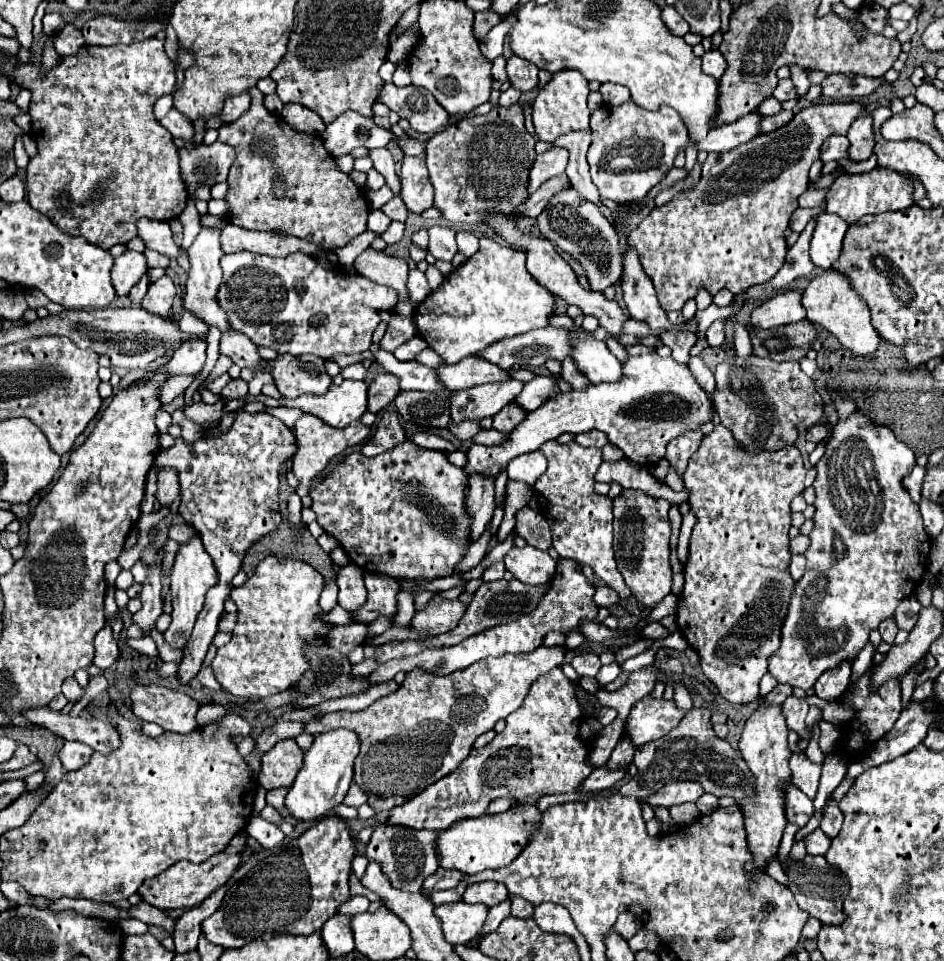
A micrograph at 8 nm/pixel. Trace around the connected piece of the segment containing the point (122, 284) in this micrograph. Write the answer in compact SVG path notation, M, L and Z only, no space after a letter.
M124 251L114 261L112 269L112 283L116 289L116 295L128 295L130 289L142 279L142 275L148 271L148 263L144 253L138 251Z

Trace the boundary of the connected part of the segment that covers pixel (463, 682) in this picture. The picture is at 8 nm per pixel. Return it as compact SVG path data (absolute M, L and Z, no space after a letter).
M542 645L526 655L502 655L502 657L490 659L490 663L478 661L446 677L438 677L432 671L418 667L406 675L404 683L392 695L356 713L350 713L350 711L328 713L320 721L310 721L306 725L306 733L318 735L322 731L330 731L332 727L346 727L358 733L362 749L354 763L354 783L360 785L360 789L368 793L368 805L376 813L380 813L380 811L386 811L386 809L392 809L410 801L414 795L422 793L428 785L452 773L458 767L458 763L466 759L476 737L492 729L498 719L506 719L512 711L516 711L522 705L524 697L528 695L528 689L534 683L534 679L562 665L566 653L568 653L566 645L554 645L554 647Z

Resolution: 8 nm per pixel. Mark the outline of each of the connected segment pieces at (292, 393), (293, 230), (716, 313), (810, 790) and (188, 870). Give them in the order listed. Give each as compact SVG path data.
M278 355L276 359L262 359L262 367L274 367L274 383L278 391L294 399L298 395L322 395L332 385L332 377L324 369L326 359L318 355Z
M255 86L248 93L252 97L250 111L246 111L238 121L222 125L218 129L218 141L228 143L236 149L236 161L234 167L230 167L228 177L228 221L256 231L278 229L308 243L314 243L324 251L334 251L348 245L354 237L366 231L368 203L364 193L354 185L350 175L338 169L336 159L326 153L322 139L318 135L294 131L290 125L286 125L286 121L280 115L270 113L264 107L264 95Z
M732 301L730 305L726 305L726 307L718 307L718 305L710 305L710 307L706 307L706 309L702 309L702 311L696 311L696 315L694 315L694 319L690 319L690 321L696 321L696 325L698 325L698 331L696 333L704 333L714 321L718 321L718 319L728 319L732 313L734 313L734 307L736 307L736 301Z
M792 753L790 757L790 769L792 769L792 783L798 785L802 793L806 793L810 799L816 797L818 781L820 781L820 765L810 763L810 759L804 753Z
M240 833L230 841L230 845L222 853L212 855L204 863L194 865L190 861L178 861L172 867L168 867L166 871L162 871L160 875L156 875L152 879L146 879L142 883L142 887L138 889L138 893L144 897L146 903L150 903L150 905L154 905L154 907L158 907L162 911L198 907L218 887L224 887L234 871L238 871L238 867L242 865L242 847L244 845L246 845L246 833Z

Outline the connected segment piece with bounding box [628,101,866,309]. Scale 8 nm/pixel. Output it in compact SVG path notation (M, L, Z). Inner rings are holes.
M852 101L852 103L830 103L830 105L810 105L810 107L802 109L802 111L798 111L798 113L792 117L792 121L786 123L784 127L780 127L780 129L776 129L776 131L772 131L772 133L756 135L756 139L750 139L750 143L744 143L742 147L734 147L734 151L708 153L708 159L706 159L706 163L702 165L700 183L698 183L692 191L678 195L676 199L672 199L672 201L666 203L664 207L652 209L650 215L628 235L628 245L634 245L634 247L636 247L646 275L654 281L654 287L656 287L658 301L660 301L662 309L682 309L684 301L696 297L696 293L698 293L700 287L706 287L712 295L716 295L722 287L726 287L726 289L730 289L734 295L738 295L738 293L742 293L744 289L748 289L748 287L752 287L752 285L770 281L770 279L778 273L778 269L782 267L782 263L784 263L784 257L786 257L786 251L788 251L784 231L788 229L790 215L792 215L792 213L796 211L796 207L798 207L798 197L800 197L800 195L808 189L808 185L810 185L810 181L808 181L808 169L810 169L810 165L820 159L820 147L822 147L822 143L824 143L830 135L836 135L836 133L846 135L848 129L850 129L850 125L852 125L852 121L854 121L858 115L862 115L862 111L866 111L866 105L856 103L856 101Z

